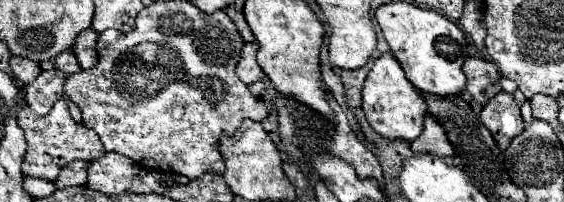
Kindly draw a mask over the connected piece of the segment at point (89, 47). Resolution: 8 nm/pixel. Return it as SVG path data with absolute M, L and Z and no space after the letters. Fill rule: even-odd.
M92 28L80 32L80 36L76 36L76 42L72 46L72 52L78 58L78 64L86 70L92 68L98 60L98 52L96 52L96 40L98 40L98 32L94 32Z

